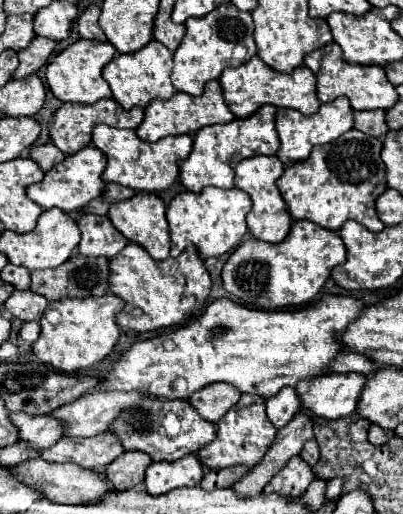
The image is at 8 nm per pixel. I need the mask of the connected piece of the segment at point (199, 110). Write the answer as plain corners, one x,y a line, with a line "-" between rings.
211,80
205,84
205,90
201,96
189,96
183,92
175,92
169,100
151,100
149,106
145,106
145,118
137,128
137,136
145,142
157,142
159,138
165,136
175,136
175,134
189,134
193,136
197,130
209,124
223,124
231,122
235,116
227,110
223,104
223,90
217,80

